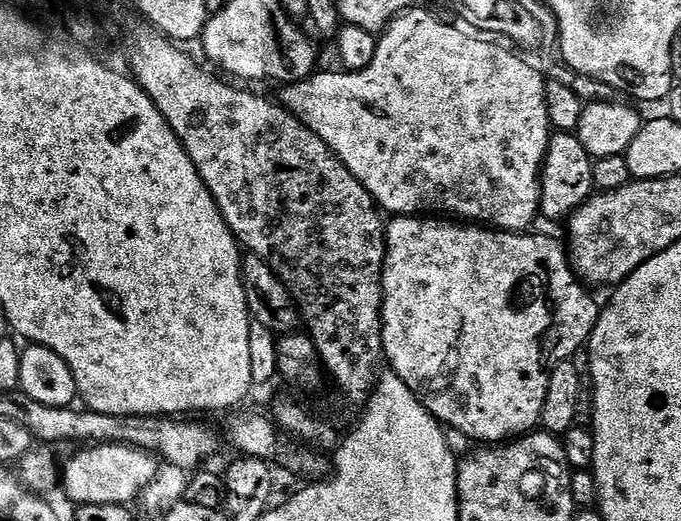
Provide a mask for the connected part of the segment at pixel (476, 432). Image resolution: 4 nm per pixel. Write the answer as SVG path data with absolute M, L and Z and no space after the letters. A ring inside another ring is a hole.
M417 214L414 216L398 216L393 215L387 221L386 231L384 233L384 277L380 285L384 291L384 305L380 308L380 321L382 322L382 342L384 343L383 359L386 361L387 367L395 372L398 378L402 378L402 382L406 382L406 386L410 386L410 390L418 397L421 402L426 406L426 410L431 414L434 419L439 420L441 425L453 428L456 432L461 432L464 436L469 436L470 439L476 440L472 442L479 442L484 446L495 446L501 442L507 442L513 438L519 438L535 429L540 424L540 415L542 414L542 406L546 402L546 390L550 382L550 374L554 370L554 366L558 366L563 360L572 360L575 357L575 352L585 347L592 332L596 329L596 323L602 311L601 305L596 305L596 300L591 296L589 289L585 287L579 276L573 270L569 257L566 255L565 249L560 248L548 236L532 236L533 234L525 234L522 232L501 232L493 230L488 226L473 226L468 222L453 222L448 218L425 218L423 215ZM525 280L526 283L532 284L532 301L525 306L521 312L515 312L512 309L512 291Z

